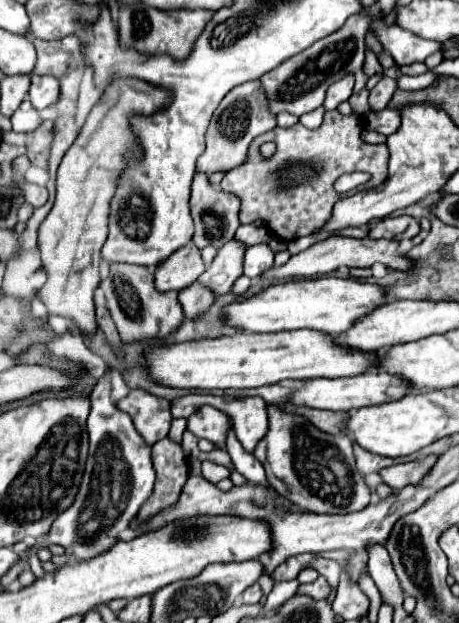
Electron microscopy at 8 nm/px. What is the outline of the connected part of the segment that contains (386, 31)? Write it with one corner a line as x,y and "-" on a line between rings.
383,16
373,18
369,24
369,30
377,36
383,50
387,54
391,54
391,58
399,66
423,62
427,56
439,52
439,48
441,48
441,42
417,38
415,34
409,34
409,32
405,32
393,24
387,24
383,20

